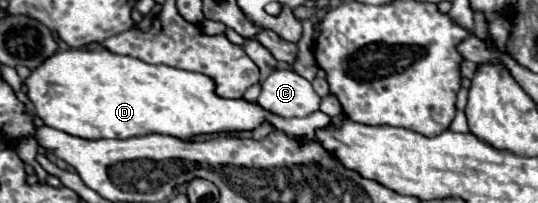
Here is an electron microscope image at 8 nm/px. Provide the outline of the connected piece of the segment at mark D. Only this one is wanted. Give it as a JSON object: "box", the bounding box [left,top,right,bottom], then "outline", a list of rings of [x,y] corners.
{"box":[23,49,329,139],"outline":[[[65,49],[57,51],[41,67],[33,69],[31,75],[23,81],[27,85],[27,99],[35,107],[35,115],[49,127],[65,131],[83,139],[129,139],[149,133],[165,133],[181,139],[189,139],[201,133],[219,133],[219,131],[249,131],[259,127],[263,121],[271,121],[277,129],[287,135],[303,135],[313,139],[313,131],[317,127],[329,125],[329,117],[321,111],[311,113],[307,117],[283,119],[279,115],[263,111],[257,103],[249,103],[245,99],[223,99],[215,95],[215,83],[211,77],[203,73],[191,73],[183,69],[175,69],[169,65],[149,65],[141,59],[117,55],[109,49]]]}

